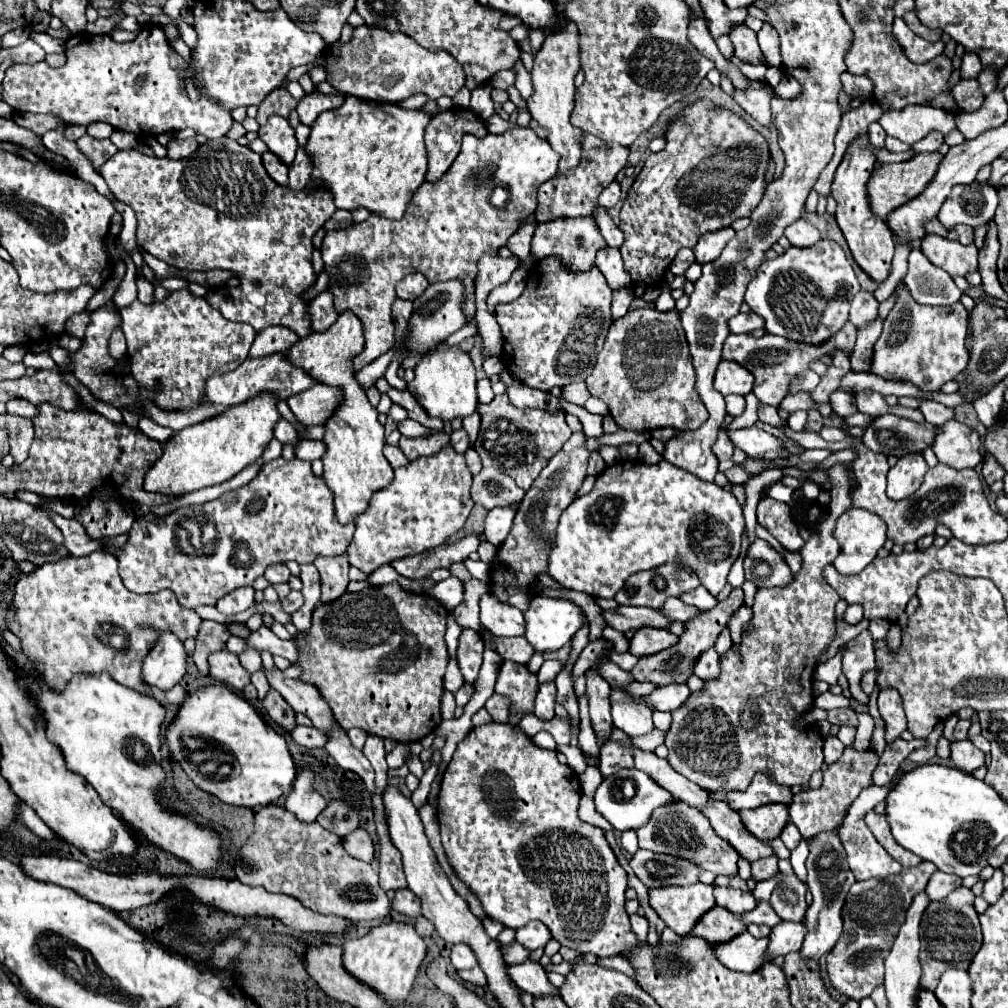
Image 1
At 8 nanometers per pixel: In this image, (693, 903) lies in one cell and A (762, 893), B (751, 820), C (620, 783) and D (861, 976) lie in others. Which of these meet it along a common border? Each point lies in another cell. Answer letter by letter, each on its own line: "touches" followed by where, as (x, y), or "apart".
A: apart
B: apart
C: apart
D: apart

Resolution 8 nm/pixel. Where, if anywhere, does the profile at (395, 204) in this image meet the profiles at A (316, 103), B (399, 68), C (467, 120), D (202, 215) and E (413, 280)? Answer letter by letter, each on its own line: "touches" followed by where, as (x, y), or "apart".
A: touches (330, 109)
B: touches (355, 96)
C: touches (425, 147)
D: touches (329, 192)
E: apart

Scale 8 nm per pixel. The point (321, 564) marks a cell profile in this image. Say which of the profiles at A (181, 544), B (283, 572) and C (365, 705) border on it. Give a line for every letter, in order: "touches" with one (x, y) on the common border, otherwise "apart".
A: touches (328, 555)
B: apart
C: touches (333, 600)

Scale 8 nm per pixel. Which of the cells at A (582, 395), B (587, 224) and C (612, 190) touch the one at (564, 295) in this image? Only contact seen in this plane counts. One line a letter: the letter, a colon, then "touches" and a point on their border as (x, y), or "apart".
A: touches (573, 382)
B: touches (564, 263)
C: apart

